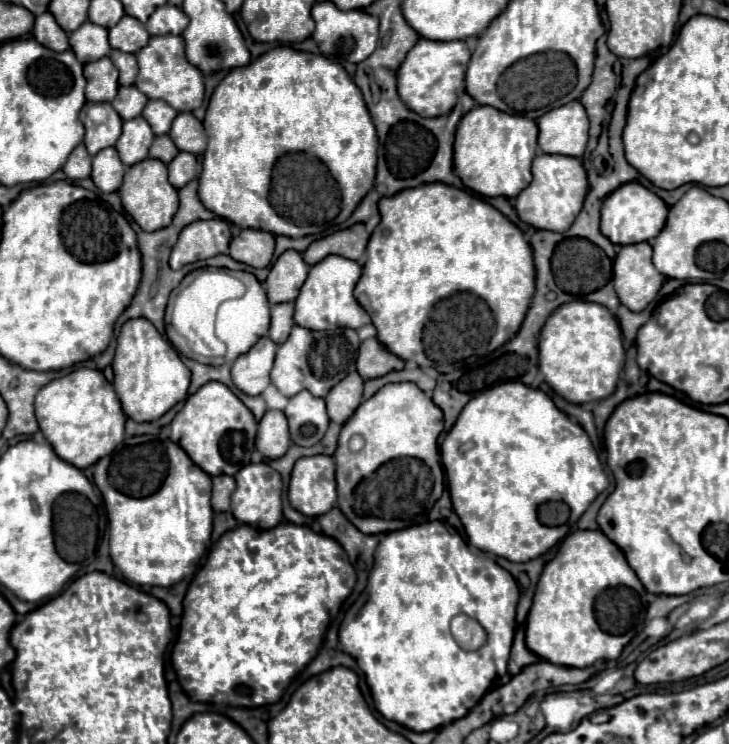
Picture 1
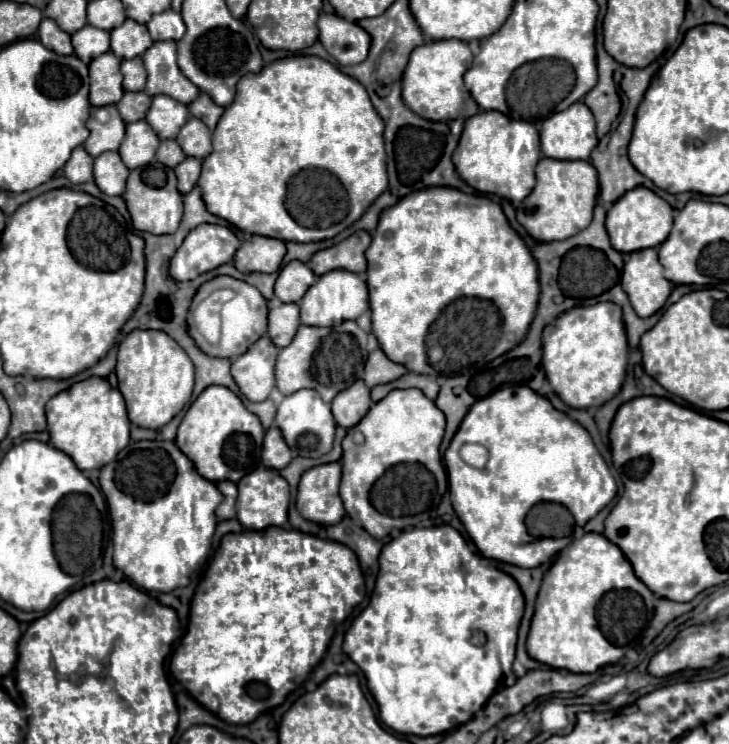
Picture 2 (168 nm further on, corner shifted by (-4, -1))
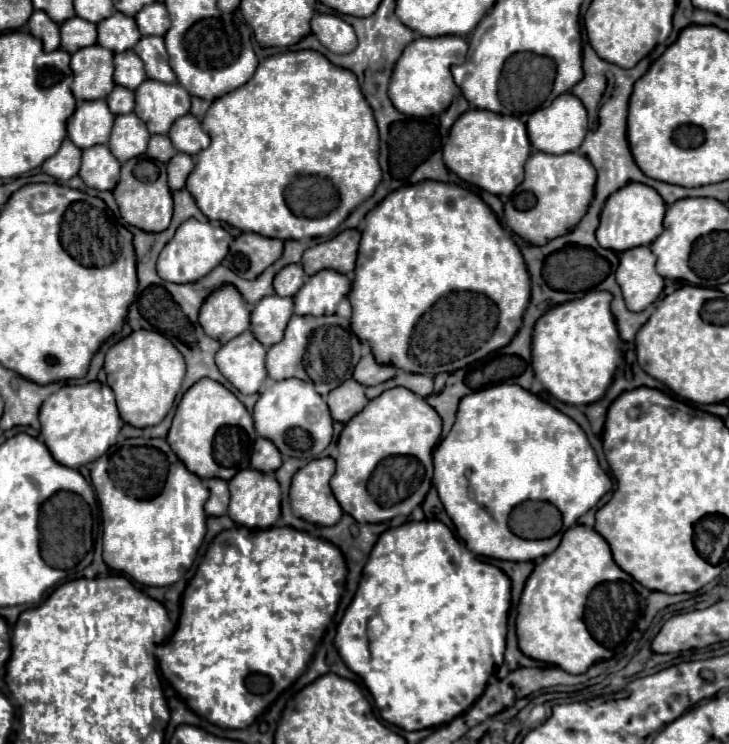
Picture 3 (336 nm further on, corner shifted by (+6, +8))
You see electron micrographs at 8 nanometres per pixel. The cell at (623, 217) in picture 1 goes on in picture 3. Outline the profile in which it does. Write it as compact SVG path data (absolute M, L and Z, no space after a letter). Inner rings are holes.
M630 182L628 186L616 190L616 194L612 194L608 202L604 204L602 214L600 214L600 226L596 230L596 238L600 246L614 250L614 252L624 252L636 246L648 246L660 236L664 212L666 212L666 204L654 188L646 184Z

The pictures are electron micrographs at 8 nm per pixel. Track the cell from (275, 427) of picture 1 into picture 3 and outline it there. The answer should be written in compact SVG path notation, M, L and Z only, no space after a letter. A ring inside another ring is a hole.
M258 438L254 444L254 454L252 454L252 468L260 470L260 472L274 472L282 466L282 454L278 452L278 448L266 440L266 438Z

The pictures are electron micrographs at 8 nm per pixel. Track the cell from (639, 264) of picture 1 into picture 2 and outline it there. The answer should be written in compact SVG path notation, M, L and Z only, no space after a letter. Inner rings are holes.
M658 249L632 251L624 259L622 289L626 291L638 317L650 317L666 303L672 283L662 275Z

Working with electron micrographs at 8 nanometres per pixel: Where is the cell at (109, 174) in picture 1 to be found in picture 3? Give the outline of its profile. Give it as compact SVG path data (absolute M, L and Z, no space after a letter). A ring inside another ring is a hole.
M106 144L82 150L82 166L78 176L88 188L114 190L120 180L120 162L112 156Z

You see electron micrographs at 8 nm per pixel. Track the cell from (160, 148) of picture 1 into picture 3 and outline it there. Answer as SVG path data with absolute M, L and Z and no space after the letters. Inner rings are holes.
M152 136L150 144L148 144L148 156L152 160L160 160L160 162L168 162L172 158L172 154L176 154L172 142L168 136Z

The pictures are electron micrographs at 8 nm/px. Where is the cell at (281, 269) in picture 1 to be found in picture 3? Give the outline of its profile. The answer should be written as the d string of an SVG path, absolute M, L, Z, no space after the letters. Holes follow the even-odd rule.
M290 264L274 278L274 290L278 296L294 296L306 280L308 280L308 276L304 274L302 266Z

